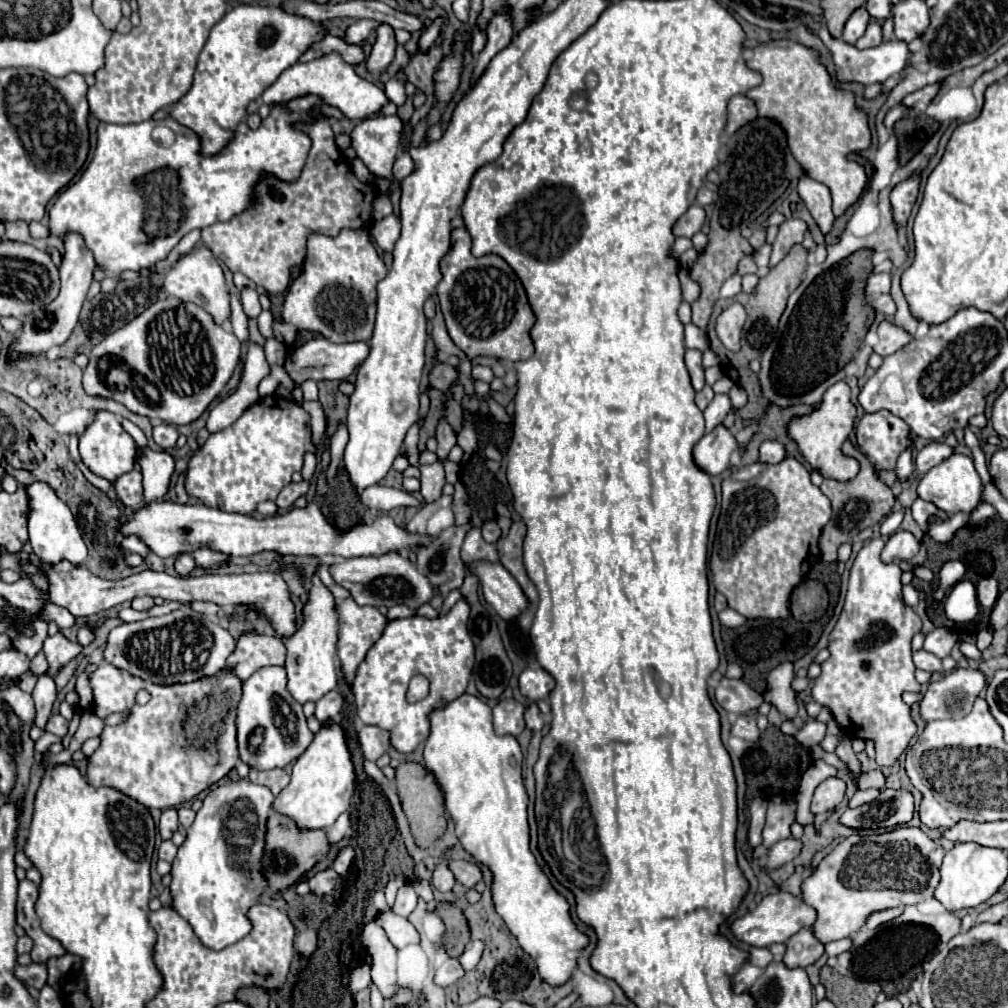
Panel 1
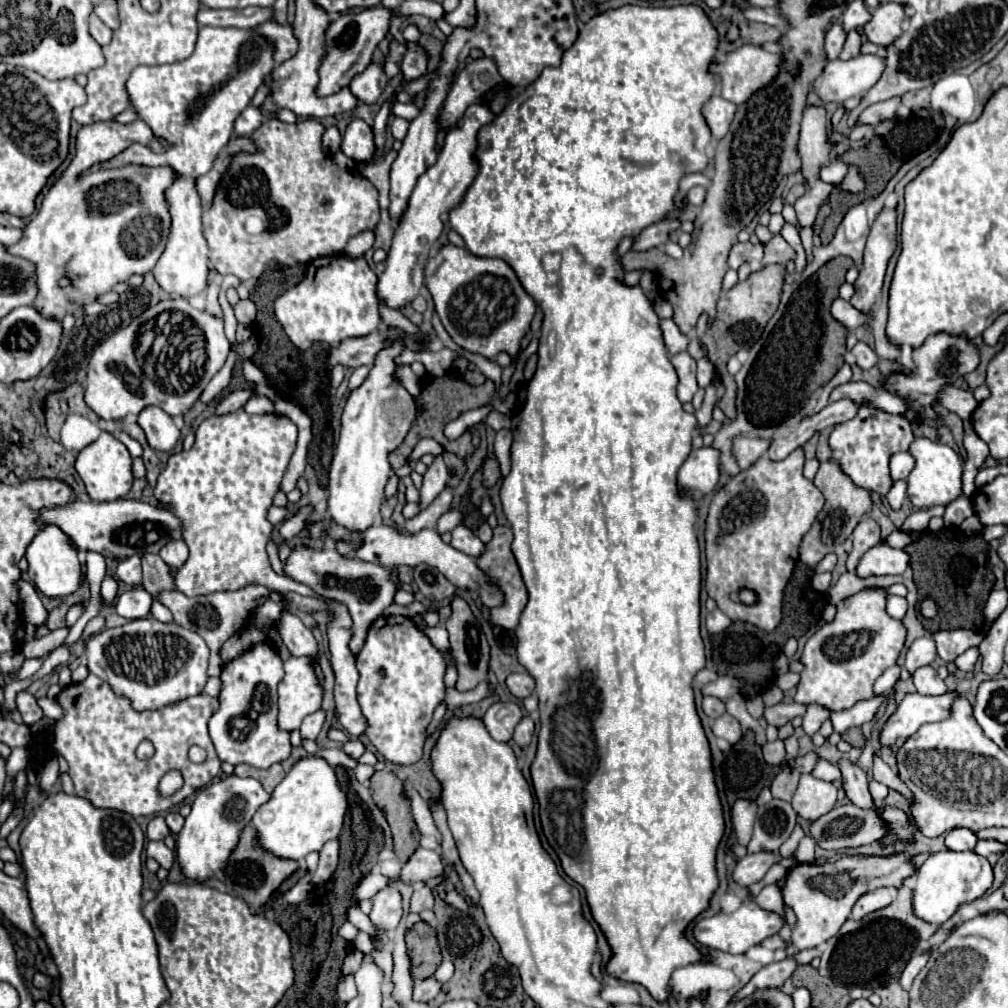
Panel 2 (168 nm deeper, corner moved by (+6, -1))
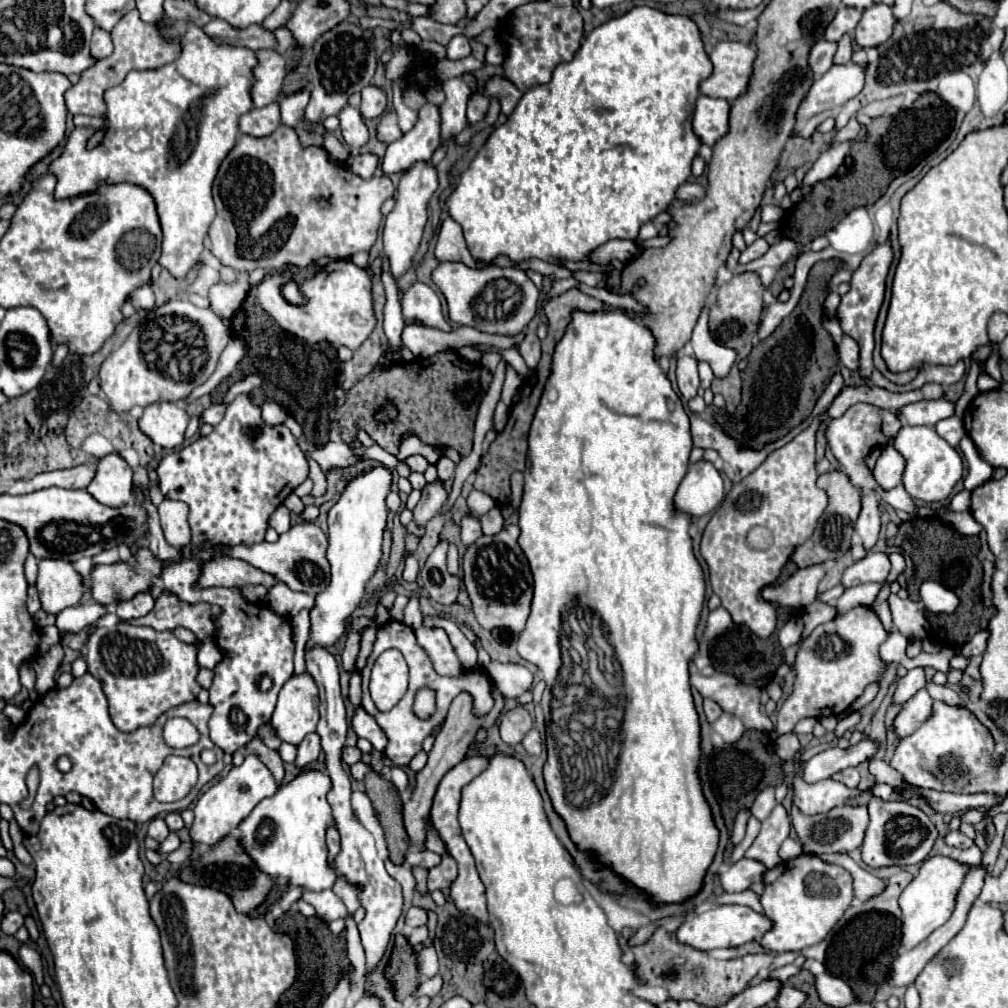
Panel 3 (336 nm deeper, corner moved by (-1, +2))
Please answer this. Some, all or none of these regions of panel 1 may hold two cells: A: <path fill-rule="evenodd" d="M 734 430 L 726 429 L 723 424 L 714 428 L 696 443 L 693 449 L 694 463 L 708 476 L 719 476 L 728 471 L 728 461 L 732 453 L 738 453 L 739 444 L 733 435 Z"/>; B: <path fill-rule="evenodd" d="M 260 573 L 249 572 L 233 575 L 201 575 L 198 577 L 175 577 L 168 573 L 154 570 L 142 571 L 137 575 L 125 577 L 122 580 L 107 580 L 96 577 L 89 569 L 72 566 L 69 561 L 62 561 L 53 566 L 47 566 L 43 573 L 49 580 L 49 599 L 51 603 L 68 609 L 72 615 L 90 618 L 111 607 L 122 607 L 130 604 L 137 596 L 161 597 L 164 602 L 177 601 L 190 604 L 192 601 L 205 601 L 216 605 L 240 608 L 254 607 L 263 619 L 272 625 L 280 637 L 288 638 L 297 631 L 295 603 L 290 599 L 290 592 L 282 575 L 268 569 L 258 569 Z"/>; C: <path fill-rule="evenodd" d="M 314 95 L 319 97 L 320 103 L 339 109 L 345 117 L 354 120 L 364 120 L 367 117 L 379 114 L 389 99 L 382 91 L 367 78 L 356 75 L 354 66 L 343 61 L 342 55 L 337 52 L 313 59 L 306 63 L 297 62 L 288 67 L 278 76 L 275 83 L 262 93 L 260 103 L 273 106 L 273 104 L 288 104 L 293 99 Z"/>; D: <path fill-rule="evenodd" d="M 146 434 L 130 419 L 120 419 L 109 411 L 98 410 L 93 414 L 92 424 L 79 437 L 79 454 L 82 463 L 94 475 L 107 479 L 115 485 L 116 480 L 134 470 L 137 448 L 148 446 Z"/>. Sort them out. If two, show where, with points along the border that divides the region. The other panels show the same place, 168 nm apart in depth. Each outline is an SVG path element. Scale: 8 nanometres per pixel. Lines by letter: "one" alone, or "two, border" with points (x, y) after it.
A: one
B: one
C: one
D: two, border (122, 419), (120, 421), (122, 428), (133, 439), (137, 447)

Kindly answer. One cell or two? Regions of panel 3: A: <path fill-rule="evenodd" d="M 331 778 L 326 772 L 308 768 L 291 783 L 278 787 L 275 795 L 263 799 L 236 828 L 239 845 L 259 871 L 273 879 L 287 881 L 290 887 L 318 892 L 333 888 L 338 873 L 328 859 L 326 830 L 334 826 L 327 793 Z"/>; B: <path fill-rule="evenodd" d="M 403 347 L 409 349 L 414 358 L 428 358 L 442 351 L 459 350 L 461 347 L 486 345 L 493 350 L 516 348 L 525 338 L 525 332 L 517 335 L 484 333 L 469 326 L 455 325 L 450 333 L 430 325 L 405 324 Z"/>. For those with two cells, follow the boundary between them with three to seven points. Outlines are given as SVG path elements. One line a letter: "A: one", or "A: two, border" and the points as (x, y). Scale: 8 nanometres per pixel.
A: one
B: one

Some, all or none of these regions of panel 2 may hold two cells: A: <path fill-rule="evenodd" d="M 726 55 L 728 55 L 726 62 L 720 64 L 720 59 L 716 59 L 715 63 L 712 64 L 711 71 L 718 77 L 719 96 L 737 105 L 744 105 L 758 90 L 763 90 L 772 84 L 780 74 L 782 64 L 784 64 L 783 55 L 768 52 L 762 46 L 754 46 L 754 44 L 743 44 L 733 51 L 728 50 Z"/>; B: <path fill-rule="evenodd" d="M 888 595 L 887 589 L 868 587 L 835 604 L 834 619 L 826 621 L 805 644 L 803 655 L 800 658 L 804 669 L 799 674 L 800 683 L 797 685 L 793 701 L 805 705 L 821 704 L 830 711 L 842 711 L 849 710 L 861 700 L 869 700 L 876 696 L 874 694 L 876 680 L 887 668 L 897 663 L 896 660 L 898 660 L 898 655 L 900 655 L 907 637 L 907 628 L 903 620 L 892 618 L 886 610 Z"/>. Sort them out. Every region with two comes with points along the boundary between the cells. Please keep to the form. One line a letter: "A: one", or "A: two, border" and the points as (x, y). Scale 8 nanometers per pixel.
A: one
B: one

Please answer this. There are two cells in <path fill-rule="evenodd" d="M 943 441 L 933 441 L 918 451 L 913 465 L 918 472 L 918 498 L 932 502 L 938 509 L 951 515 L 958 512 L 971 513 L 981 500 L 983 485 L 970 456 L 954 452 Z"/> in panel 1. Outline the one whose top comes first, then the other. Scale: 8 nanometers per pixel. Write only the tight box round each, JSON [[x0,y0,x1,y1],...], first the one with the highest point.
[[914,441,954,477],[918,452,983,516]]

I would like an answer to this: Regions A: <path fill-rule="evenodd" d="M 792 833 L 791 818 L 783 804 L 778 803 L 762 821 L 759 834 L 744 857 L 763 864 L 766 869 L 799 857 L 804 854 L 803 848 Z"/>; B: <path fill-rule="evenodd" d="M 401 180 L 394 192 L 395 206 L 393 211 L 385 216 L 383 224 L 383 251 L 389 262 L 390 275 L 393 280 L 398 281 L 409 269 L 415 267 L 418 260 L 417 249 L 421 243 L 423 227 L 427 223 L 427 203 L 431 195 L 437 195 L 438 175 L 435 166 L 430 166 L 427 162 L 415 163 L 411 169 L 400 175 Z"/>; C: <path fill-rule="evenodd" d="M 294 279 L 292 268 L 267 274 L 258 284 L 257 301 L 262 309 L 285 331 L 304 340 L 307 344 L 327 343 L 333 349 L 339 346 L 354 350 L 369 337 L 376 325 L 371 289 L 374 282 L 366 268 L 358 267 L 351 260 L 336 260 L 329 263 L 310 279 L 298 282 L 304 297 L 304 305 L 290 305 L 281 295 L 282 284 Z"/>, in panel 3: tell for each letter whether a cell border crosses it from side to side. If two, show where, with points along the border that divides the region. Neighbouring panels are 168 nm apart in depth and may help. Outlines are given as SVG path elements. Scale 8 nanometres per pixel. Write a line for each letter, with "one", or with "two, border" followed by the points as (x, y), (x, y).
A: two, border (791, 835), (778, 848), (777, 853), (782, 861)
B: one
C: one

